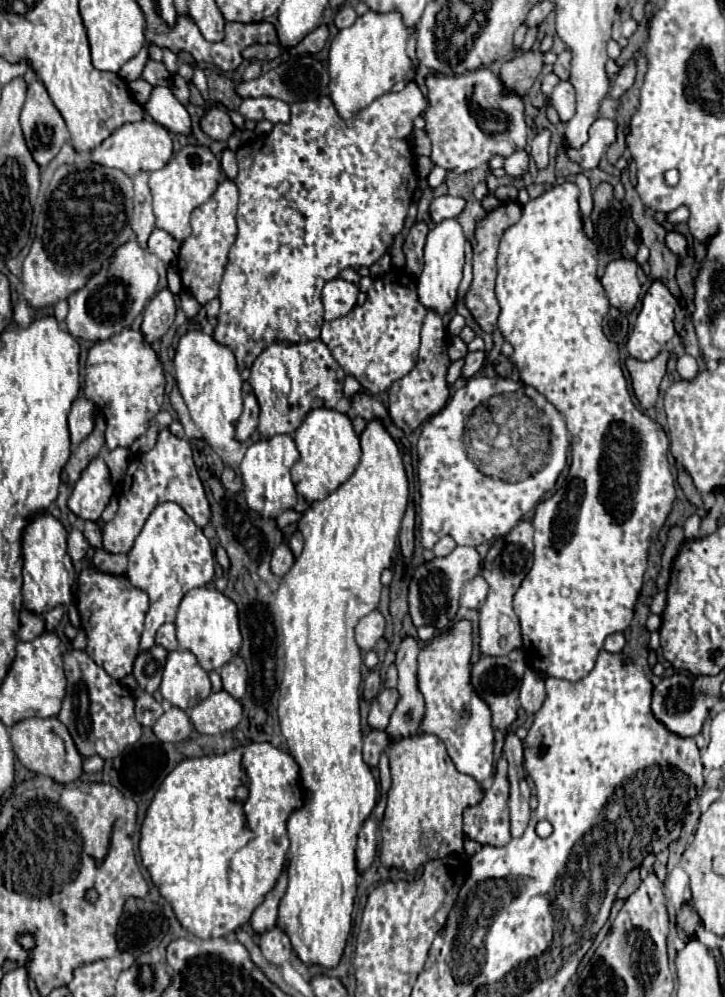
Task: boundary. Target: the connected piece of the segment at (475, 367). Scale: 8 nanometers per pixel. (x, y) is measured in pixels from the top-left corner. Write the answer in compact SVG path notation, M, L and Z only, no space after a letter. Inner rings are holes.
M475 351L475 353L467 353L467 357L465 357L465 365L463 365L463 369L461 369L461 377L463 379L471 379L477 371L479 371L479 367L484 364L485 353L483 351Z

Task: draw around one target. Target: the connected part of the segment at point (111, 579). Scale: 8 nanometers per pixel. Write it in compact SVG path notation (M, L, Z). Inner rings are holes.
M87 565L79 573L75 601L81 617L81 627L87 635L87 655L115 679L129 675L133 671L135 655L139 653L143 621L149 609L147 593L133 587L125 575L103 573L93 565Z

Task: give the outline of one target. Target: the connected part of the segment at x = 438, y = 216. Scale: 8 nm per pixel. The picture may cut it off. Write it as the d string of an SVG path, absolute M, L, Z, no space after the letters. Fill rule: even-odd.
M441 195L435 197L429 205L429 215L433 223L439 223L449 217L457 217L465 207L465 201L461 197L451 197L451 195Z

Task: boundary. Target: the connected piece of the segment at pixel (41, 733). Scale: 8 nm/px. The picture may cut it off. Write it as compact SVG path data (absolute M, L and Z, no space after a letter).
M57 717L23 719L11 727L9 735L11 735L15 755L29 771L39 773L39 775L47 775L57 783L73 783L81 777L83 757L77 753L77 747L73 745L69 731L65 729L65 725L61 725L61 721L57 721Z

